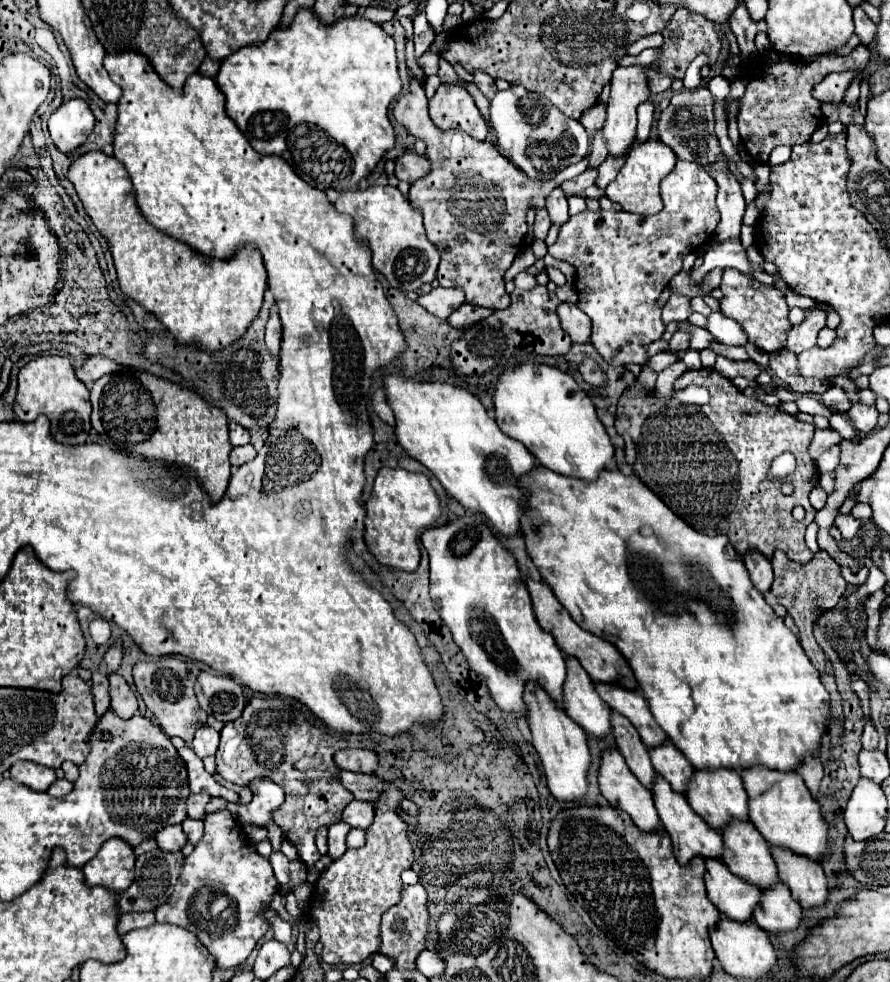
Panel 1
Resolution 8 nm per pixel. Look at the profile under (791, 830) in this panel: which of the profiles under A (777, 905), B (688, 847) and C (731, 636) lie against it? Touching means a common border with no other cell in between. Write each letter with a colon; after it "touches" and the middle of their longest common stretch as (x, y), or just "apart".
A: apart
B: apart
C: touches (768, 769)

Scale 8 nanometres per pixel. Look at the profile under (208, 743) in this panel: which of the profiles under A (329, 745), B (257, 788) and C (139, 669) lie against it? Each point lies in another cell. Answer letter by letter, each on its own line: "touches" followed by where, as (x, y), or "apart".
A: touches (218, 744)
B: apart
C: touches (196, 730)

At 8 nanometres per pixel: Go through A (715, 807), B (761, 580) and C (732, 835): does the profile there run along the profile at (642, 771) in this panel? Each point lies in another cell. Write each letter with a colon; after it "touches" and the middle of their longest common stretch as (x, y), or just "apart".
A: apart
B: apart
C: apart

